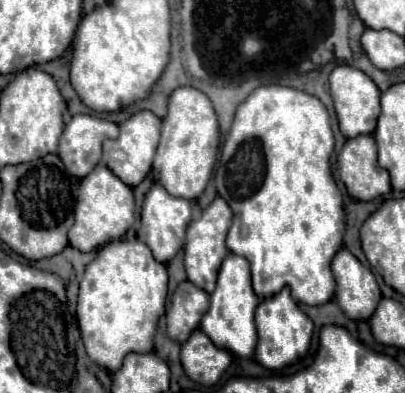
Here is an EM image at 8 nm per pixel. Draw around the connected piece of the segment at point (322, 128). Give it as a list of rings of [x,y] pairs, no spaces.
[[[276,84],[260,86],[236,112],[230,134],[222,146],[220,166],[216,170],[216,190],[234,212],[226,246],[230,252],[244,256],[250,262],[252,286],[260,298],[268,298],[278,294],[284,286],[290,286],[296,302],[316,306],[332,300],[335,280],[330,262],[342,248],[340,230],[344,230],[342,194],[330,168],[332,152],[334,136],[328,110],[312,94]]]

